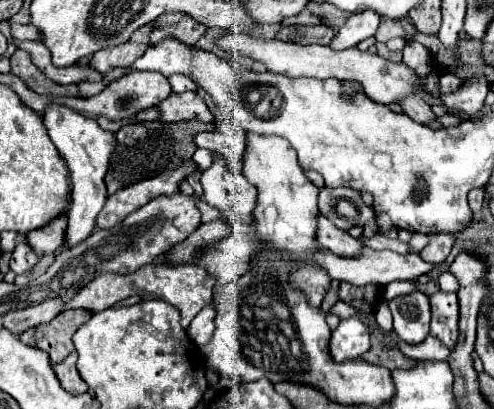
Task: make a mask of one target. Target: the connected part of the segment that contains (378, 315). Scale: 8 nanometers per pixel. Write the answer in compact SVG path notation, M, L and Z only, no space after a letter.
M382 302L382 304L378 306L375 312L375 318L377 324L383 330L388 332L392 329L393 318L386 302Z

